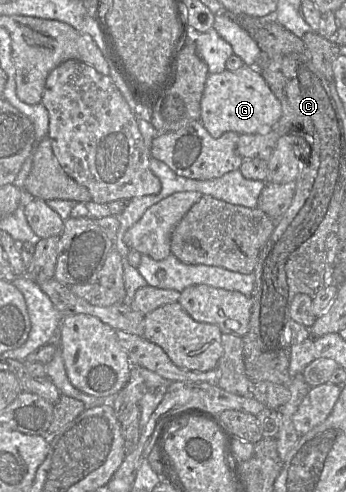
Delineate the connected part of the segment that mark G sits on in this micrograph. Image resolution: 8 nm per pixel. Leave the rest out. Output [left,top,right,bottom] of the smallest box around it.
[200,65,281,138]

